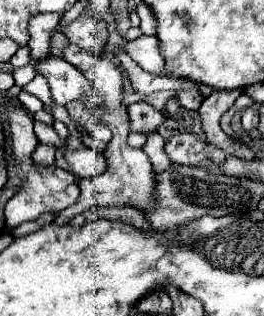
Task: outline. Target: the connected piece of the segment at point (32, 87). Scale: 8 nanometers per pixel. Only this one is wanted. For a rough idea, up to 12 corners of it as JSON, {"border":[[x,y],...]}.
{"border":[[43,75],[35,77],[23,87],[39,97],[49,111],[51,91]]}

